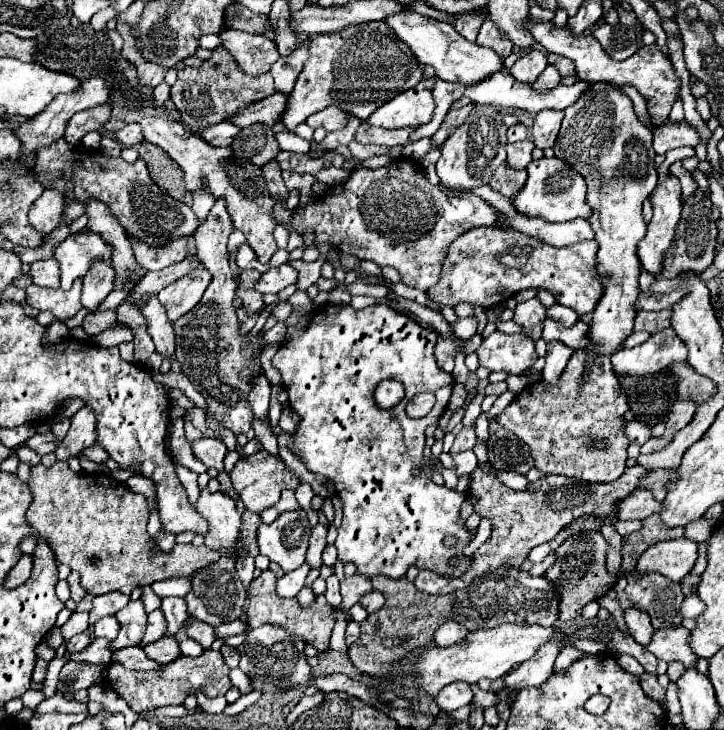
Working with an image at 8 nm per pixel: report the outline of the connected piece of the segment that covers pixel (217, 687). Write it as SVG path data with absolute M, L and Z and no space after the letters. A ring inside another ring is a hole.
M204 650L204 654L198 658L180 656L172 664L166 664L164 670L160 670L160 672L156 672L156 670L134 672L134 670L126 670L124 666L120 666L116 662L112 662L106 670L110 688L118 696L122 696L134 712L146 712L146 710L154 710L154 708L170 706L170 704L184 704L186 696L196 690L204 690L204 694L208 698L224 696L232 688L228 672L230 672L230 668L226 666L222 652L214 652L214 650Z

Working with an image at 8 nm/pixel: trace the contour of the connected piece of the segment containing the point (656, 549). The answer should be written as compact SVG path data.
M688 538L658 542L648 548L638 560L638 572L660 572L666 578L680 582L696 564L698 544Z

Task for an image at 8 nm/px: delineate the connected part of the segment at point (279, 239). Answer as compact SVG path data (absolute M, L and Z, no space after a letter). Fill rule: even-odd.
M283 224L276 225L274 229L274 239L279 249L286 249L290 232Z

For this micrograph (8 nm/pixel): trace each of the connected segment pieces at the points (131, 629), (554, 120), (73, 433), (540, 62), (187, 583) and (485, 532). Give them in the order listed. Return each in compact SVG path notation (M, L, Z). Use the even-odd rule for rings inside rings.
M130 600L120 612L116 612L120 622L120 634L110 642L110 650L120 650L128 646L138 646L146 628L146 612L142 600Z
M560 110L538 112L536 120L534 120L534 128L532 128L534 144L542 150L552 148L554 142L556 142L558 130L560 130L560 122L562 122L562 112Z
M84 406L72 416L72 426L66 438L60 442L56 450L58 460L68 460L70 456L78 456L84 448L96 442L96 414Z
M532 50L530 54L524 54L512 68L510 74L516 76L516 80L524 80L524 82L536 82L538 76L544 72L544 68L548 66L546 62L546 54L540 50Z
M170 578L170 580L164 580L164 582L152 584L152 588L160 598L164 598L164 596L184 598L192 590L192 580L190 578Z
M482 518L477 529L475 538L463 549L463 555L472 556L474 552L489 538L491 534L491 524L487 518Z

